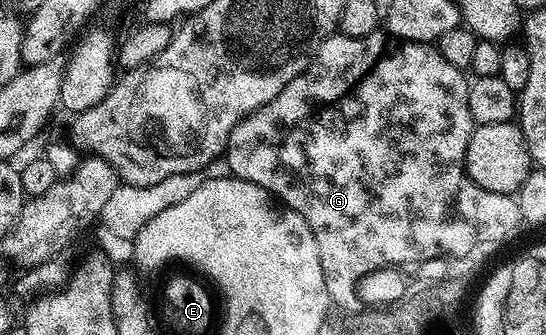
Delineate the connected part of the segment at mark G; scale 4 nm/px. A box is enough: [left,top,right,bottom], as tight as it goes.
[223,31,523,309]

